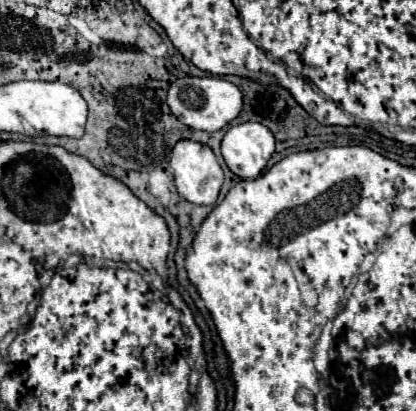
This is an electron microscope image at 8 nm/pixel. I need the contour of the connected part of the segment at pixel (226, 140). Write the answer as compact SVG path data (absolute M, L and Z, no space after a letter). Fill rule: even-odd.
M259 122L231 126L221 140L221 156L229 170L239 178L255 178L275 152L275 138Z

